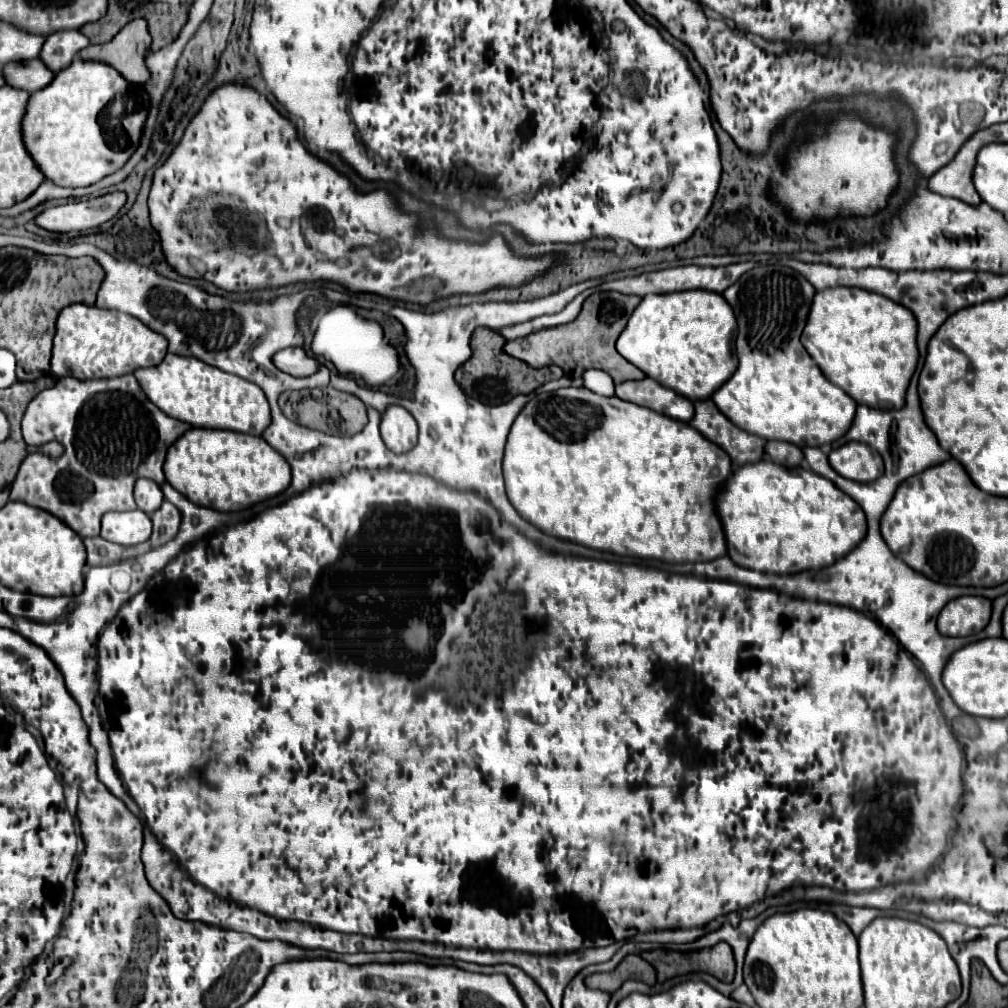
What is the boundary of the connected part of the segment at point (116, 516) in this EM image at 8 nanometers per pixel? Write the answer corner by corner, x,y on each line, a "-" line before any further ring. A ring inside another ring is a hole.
107,512
101,520
101,536
121,546
135,546
151,536
151,520
145,512

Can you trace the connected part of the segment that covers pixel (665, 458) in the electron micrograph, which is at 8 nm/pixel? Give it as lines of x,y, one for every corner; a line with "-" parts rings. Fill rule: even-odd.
587,388
533,394
511,426
503,474
513,508
549,536
619,556
657,558
671,564
715,560
727,554
725,534
713,506
717,488
731,474
727,452
711,444
687,422
651,412
617,396
599,396

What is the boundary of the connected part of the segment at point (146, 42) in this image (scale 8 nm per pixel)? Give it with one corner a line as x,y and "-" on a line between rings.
139,18
139,20
129,22
111,42
107,42
107,44
97,44
97,46
91,44
91,46
83,48
83,52
79,52
79,58
105,62
105,64
117,68
129,82
133,82
133,84
145,84
145,80
149,78
149,68
145,66
145,58
151,54
149,46
151,46
151,34
149,34
147,22

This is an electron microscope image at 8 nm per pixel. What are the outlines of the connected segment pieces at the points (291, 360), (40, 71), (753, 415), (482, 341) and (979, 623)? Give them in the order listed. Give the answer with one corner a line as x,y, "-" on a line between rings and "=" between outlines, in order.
285,348
273,356
273,364
291,376
309,376
317,370
319,362
305,354
303,348
=
39,58
27,62
9,62
3,66
3,74
9,86
27,92
37,92
51,84
51,80
55,78
55,74
=
761,264
753,270
745,272
723,298
735,312
737,318
737,338
735,352
739,358
739,366
735,374
711,396
717,408
739,428
763,436
765,440
785,440
799,448
805,446
823,446
841,438
855,418
857,402
847,396
839,386
831,384
807,350
801,344
801,332
809,314
811,300
815,296
815,288
803,278
799,272
779,264
=
475,328
471,336
471,350
473,356
455,372
457,384
463,388
463,392
483,404
495,406
511,400
517,394
531,394
535,388
549,380
557,380
563,376
563,370
559,366
547,366
547,368
531,368
529,364
511,358
509,354
503,352
505,338
489,328
=
961,596
947,602
937,618
943,636
979,634
991,618
991,600
981,596

